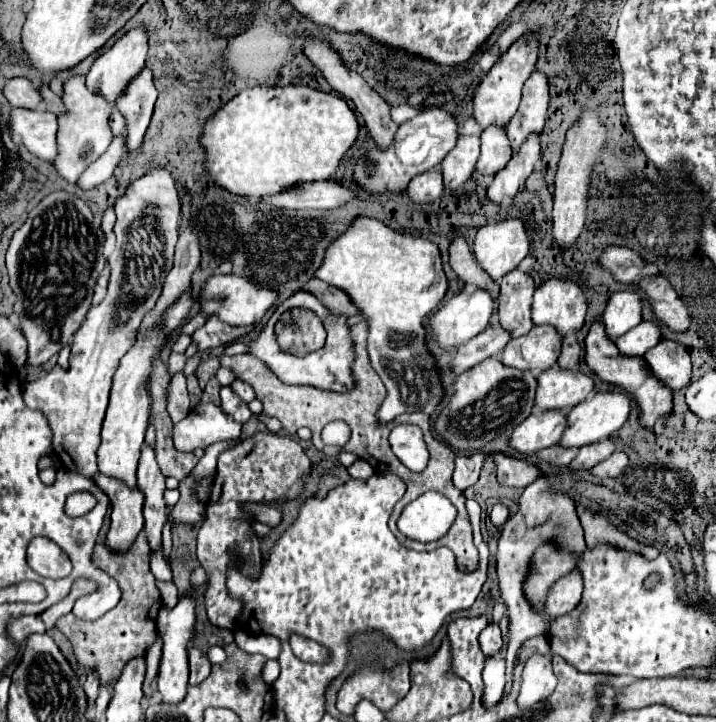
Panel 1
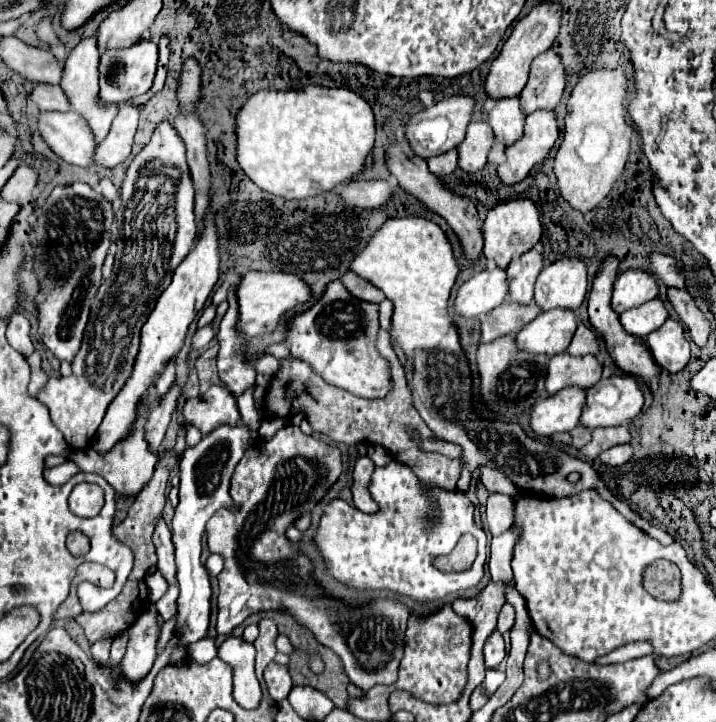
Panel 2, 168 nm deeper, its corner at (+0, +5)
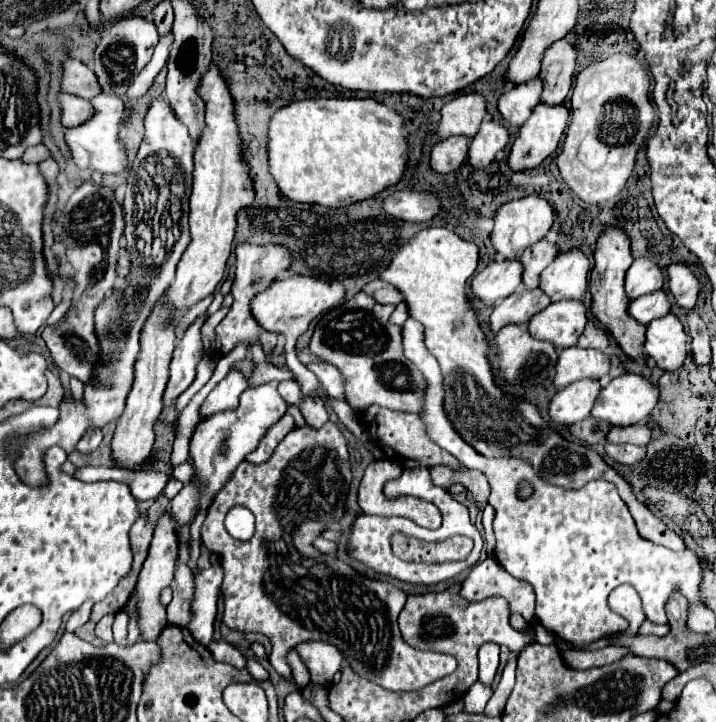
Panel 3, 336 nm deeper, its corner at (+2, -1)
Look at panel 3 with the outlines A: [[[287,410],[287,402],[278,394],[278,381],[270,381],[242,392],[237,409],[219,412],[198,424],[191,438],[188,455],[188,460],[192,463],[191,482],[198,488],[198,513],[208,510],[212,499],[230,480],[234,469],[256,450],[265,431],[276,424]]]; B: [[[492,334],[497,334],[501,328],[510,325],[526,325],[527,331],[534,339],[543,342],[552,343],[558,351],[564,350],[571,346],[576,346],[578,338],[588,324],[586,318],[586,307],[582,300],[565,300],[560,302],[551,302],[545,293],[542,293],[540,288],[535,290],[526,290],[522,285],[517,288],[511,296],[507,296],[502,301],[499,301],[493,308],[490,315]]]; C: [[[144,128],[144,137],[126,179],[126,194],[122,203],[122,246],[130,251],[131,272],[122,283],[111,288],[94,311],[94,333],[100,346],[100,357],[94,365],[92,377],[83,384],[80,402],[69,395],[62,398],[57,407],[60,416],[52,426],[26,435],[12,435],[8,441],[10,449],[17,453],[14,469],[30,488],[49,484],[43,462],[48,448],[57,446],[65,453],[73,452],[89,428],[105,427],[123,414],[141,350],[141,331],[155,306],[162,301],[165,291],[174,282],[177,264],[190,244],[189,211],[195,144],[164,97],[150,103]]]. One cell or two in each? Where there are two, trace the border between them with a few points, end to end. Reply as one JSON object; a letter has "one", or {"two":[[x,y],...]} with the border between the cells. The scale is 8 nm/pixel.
{"A":"one","B":{"two":[[551,303],[538,312],[525,324]]},"C":"one"}

